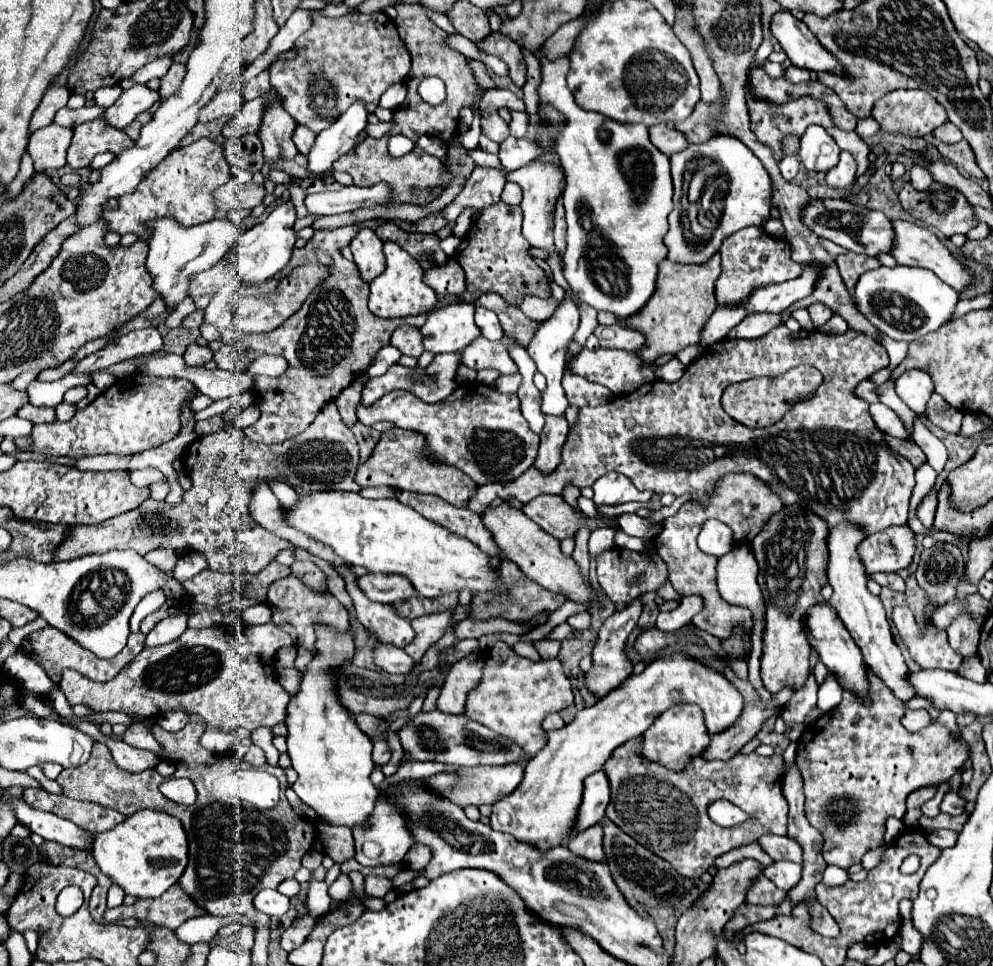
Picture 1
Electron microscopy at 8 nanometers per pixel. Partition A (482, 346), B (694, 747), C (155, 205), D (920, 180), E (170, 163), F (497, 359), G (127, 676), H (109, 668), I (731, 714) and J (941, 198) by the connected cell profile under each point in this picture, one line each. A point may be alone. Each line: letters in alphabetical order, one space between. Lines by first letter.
A F
B
C E
D
G
H
I
J

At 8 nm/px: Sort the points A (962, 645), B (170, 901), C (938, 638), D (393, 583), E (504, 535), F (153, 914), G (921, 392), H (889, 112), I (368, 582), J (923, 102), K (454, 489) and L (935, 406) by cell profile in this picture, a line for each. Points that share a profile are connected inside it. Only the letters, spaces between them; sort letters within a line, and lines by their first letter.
A
B F
C
D I
E
G
H J
K
L

